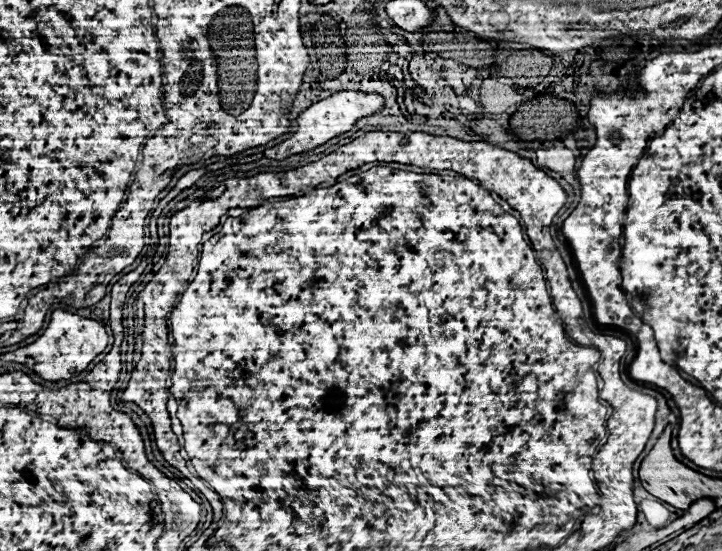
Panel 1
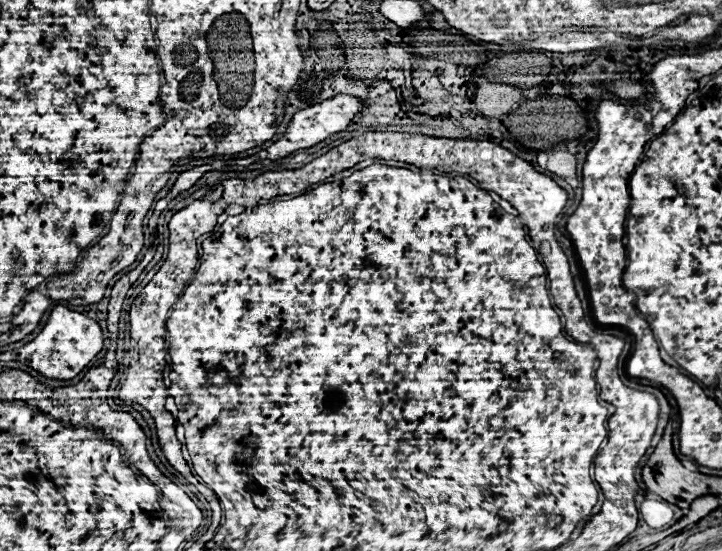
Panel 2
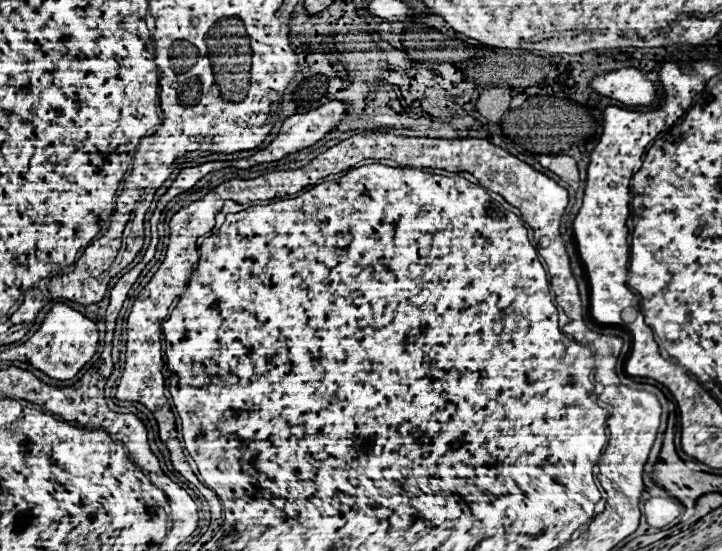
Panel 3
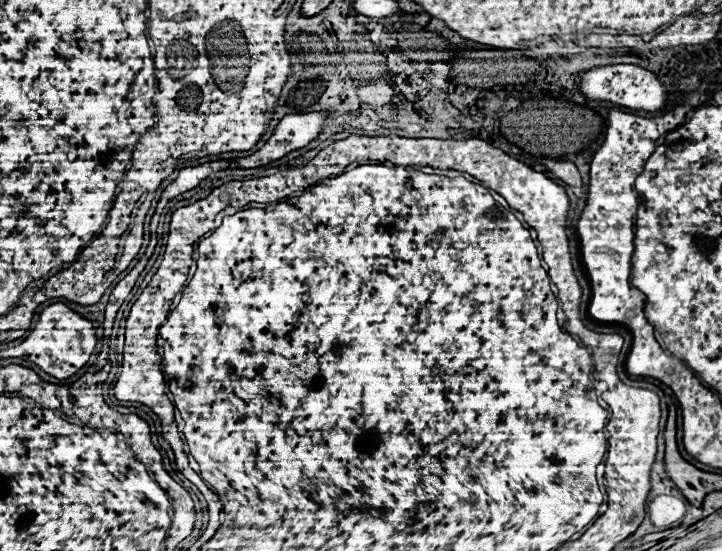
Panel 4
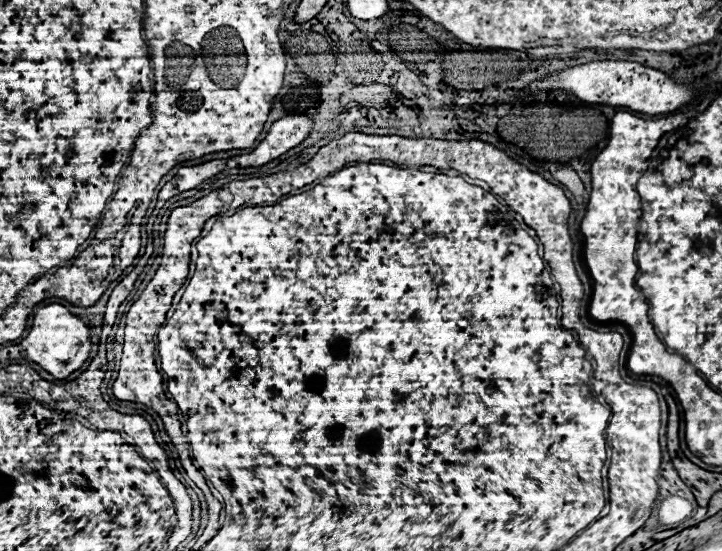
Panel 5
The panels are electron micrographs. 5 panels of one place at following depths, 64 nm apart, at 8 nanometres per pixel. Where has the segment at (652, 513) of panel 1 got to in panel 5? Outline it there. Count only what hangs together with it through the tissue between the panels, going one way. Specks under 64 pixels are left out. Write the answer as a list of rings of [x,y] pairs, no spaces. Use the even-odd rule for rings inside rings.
[[[666,498],[658,504],[660,508],[660,522],[662,524],[672,524],[672,522],[682,522],[686,520],[688,516],[692,516],[694,512],[694,506],[684,500],[684,498]],[[688,504],[688,506],[686,506]]]

